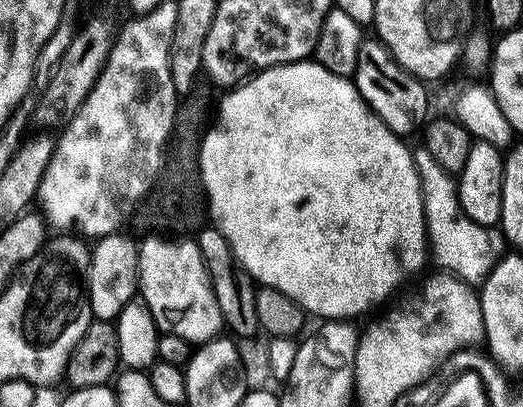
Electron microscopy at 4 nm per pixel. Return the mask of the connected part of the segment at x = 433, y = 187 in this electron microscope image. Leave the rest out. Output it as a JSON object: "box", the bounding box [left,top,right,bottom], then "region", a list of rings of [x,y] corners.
{"box":[412,146,506,285],"region":[[[423,146],[417,147],[412,153],[412,160],[420,175],[420,189],[424,195],[424,224],[428,228],[428,240],[434,260],[444,267],[441,269],[445,273],[457,276],[465,284],[483,285],[505,251],[506,241],[503,235],[491,227],[475,224],[462,210],[458,184],[453,173],[442,170],[442,166],[438,166],[434,158],[430,158],[430,150]]]}

